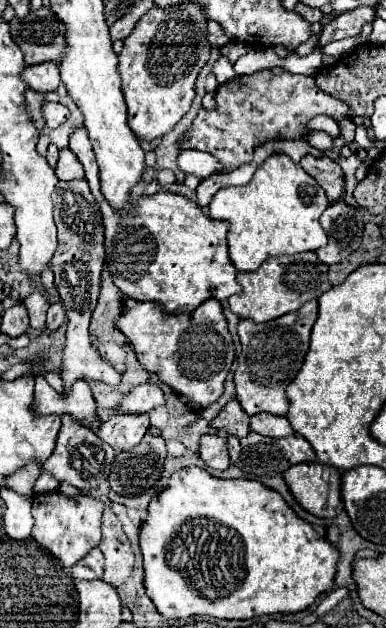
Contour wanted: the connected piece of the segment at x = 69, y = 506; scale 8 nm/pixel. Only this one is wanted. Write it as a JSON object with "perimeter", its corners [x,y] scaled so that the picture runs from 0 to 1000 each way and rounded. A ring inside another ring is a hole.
{"perimeter":[[[155,783],[83,790],[83,822],[88,822],[83,857],[104,869],[124,873],[124,879],[135,879],[135,885],[145,885],[166,904],[187,904],[244,869],[254,869],[264,812],[269,803],[259,796],[176,796]]]}

